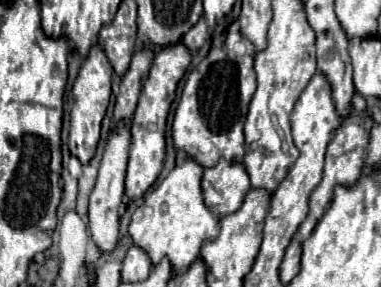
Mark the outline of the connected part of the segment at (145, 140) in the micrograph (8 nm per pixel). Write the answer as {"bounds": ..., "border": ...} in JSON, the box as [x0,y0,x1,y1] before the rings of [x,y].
{"bounds":[125,42,191,200],"border":[[[179,42],[177,46],[167,46],[165,50],[157,52],[149,70],[147,80],[143,82],[139,104],[131,124],[131,146],[129,146],[129,162],[127,162],[127,176],[125,176],[125,196],[129,200],[141,198],[149,186],[157,180],[159,172],[163,170],[165,160],[165,124],[171,102],[175,100],[177,84],[181,76],[187,72],[191,64],[191,54]]]}

